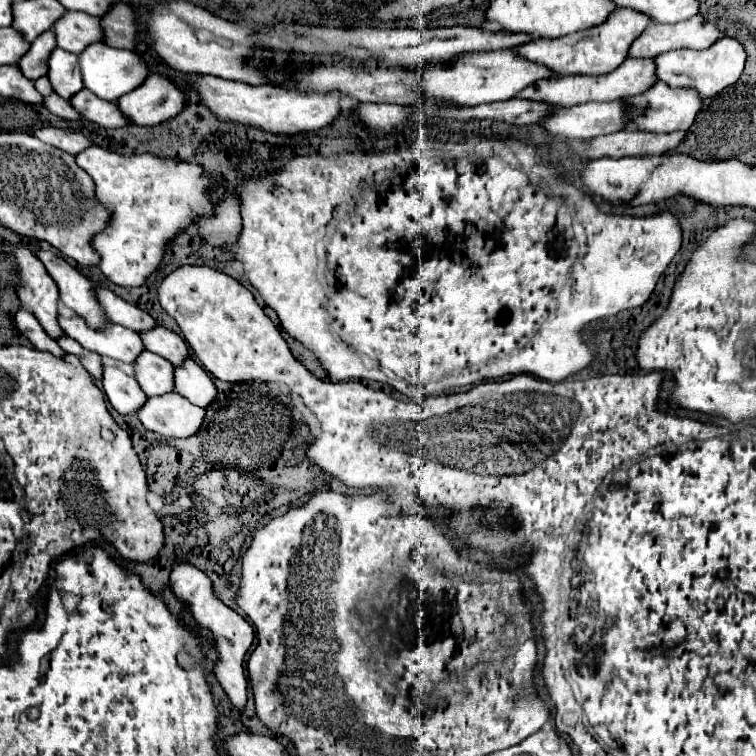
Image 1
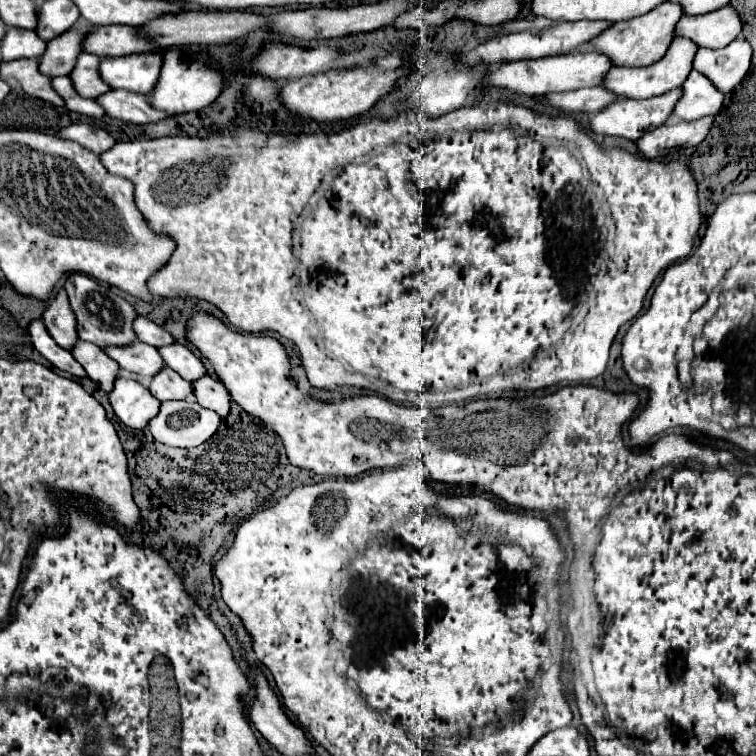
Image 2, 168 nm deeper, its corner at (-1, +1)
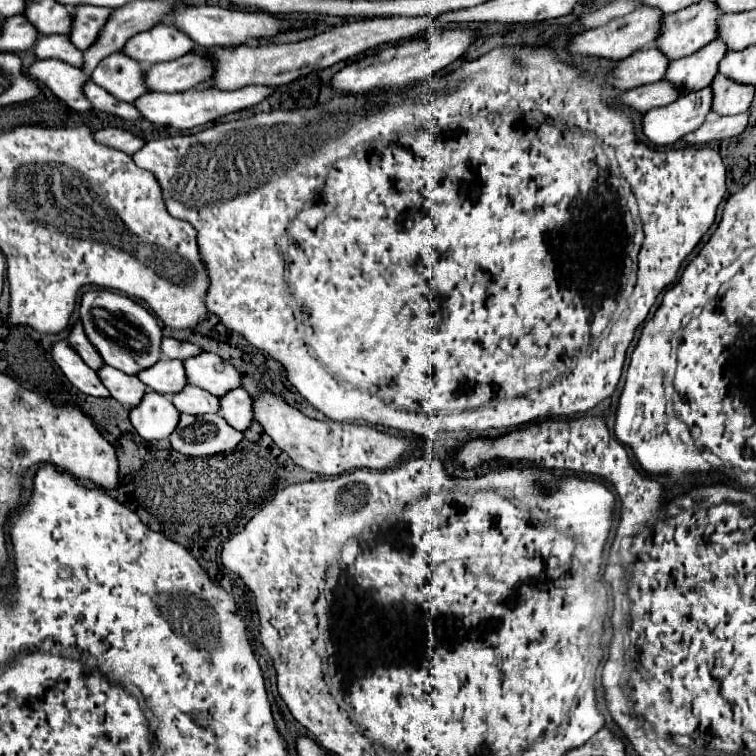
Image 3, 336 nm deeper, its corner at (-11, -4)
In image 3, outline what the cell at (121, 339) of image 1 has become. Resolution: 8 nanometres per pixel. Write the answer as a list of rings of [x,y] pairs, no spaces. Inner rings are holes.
[[[163,359],[163,361],[155,363],[153,367],[141,371],[137,377],[147,387],[151,387],[153,391],[159,391],[163,395],[175,395],[175,393],[183,391],[183,387],[187,385],[183,363],[171,361],[171,359]]]

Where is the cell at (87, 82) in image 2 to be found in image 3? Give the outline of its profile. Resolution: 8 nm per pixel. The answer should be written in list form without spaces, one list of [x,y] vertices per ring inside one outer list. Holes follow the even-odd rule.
[[[119,51],[115,55],[109,55],[99,63],[99,67],[95,67],[91,81],[107,89],[117,99],[133,103],[141,95],[149,93],[147,85],[143,85],[143,75],[145,71],[141,69],[141,65]]]

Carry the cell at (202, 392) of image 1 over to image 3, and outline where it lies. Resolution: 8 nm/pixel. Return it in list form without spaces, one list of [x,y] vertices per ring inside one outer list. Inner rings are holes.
[[[233,389],[221,397],[219,415],[237,431],[247,431],[253,423],[253,399],[245,389]]]

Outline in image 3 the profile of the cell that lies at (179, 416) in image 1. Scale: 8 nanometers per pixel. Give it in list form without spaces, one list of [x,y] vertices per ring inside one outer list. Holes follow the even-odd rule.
[[[181,415],[171,435],[171,447],[189,457],[217,455],[235,449],[243,433],[227,425],[221,415]]]

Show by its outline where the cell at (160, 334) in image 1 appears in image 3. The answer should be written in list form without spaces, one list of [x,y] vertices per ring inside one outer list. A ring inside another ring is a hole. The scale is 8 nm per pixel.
[[[201,353],[187,359],[183,365],[189,383],[209,391],[215,397],[223,397],[227,391],[241,387],[241,373],[217,353]]]

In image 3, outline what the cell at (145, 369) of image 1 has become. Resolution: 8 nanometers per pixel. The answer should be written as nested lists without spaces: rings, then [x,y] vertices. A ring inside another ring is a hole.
[[[187,385],[181,393],[173,395],[171,401],[181,413],[189,413],[189,415],[205,415],[205,413],[219,411],[219,397],[199,389],[195,385]]]

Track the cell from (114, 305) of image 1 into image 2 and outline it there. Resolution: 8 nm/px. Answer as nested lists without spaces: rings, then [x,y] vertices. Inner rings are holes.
[[[135,316],[135,320],[133,320],[133,330],[135,330],[135,334],[137,334],[137,338],[139,338],[141,342],[151,344],[151,346],[155,346],[155,348],[175,342],[173,336],[171,336],[167,330],[163,330],[163,328],[157,326],[155,322],[147,320],[145,316]]]

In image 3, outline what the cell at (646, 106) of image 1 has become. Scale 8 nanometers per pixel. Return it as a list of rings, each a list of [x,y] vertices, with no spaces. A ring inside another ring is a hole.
[[[721,73],[715,77],[711,87],[715,93],[713,111],[719,115],[737,115],[737,113],[747,111],[755,95],[755,87],[735,83]]]

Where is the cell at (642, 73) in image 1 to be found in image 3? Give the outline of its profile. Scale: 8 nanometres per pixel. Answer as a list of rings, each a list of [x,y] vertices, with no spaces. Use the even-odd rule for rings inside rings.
[[[717,39],[703,47],[699,53],[671,61],[665,79],[683,91],[705,89],[711,85],[711,79],[715,79],[719,61],[723,59],[723,55],[727,55],[727,51],[727,45]]]

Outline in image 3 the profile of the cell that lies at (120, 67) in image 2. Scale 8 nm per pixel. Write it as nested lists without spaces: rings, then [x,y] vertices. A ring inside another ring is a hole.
[[[183,55],[173,61],[157,63],[145,71],[145,83],[151,91],[163,93],[179,93],[211,79],[211,63],[203,59],[203,55]]]

